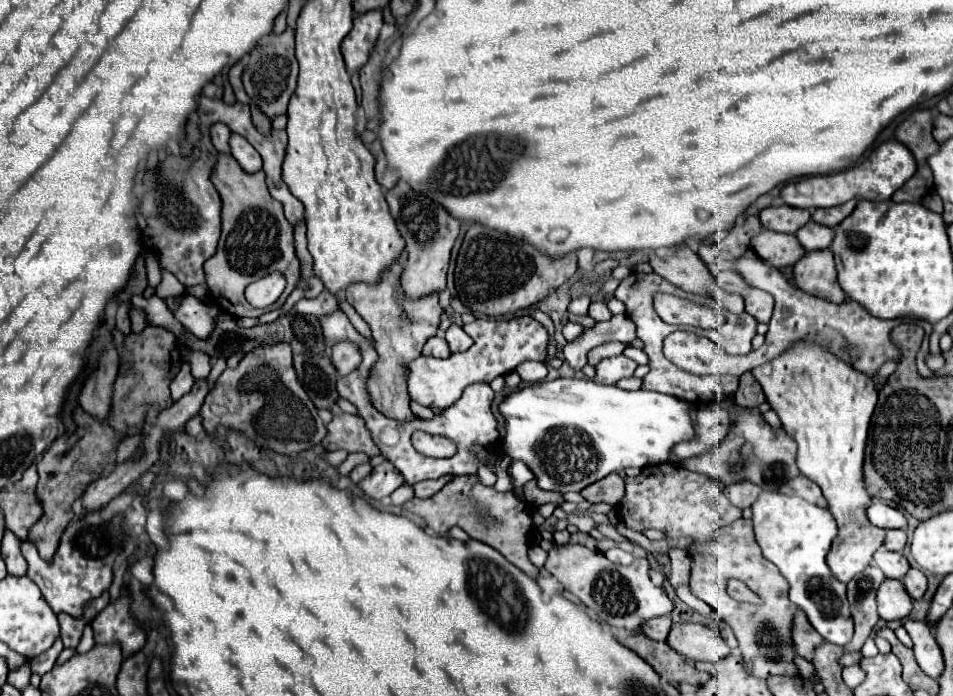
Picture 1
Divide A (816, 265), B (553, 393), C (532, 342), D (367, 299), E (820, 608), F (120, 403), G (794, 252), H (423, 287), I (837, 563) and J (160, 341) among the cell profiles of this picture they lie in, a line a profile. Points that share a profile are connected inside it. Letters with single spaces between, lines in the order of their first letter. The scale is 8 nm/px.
A
B
C
D
E
F J
G
H
I

